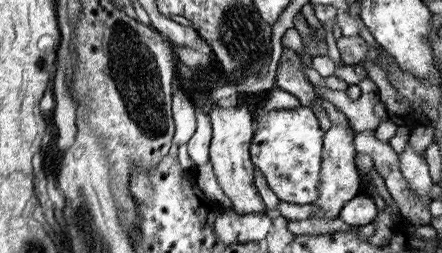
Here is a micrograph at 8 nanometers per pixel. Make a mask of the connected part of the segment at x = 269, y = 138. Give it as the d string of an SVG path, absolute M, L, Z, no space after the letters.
M310 107L260 109L256 119L256 139L252 139L252 165L266 177L268 187L280 201L306 205L320 197L320 175L324 167L324 131Z

